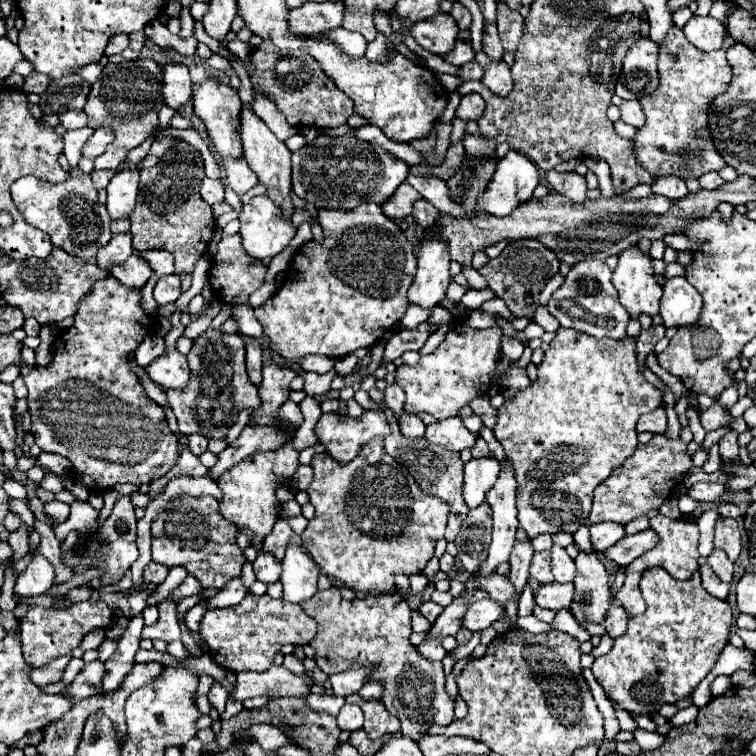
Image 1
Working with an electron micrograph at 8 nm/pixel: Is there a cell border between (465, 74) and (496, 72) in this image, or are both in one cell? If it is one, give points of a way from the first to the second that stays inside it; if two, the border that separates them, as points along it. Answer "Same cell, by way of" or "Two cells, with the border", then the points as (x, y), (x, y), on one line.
Two cells, with the border (475, 60), (480, 64), (480, 67), (484, 70), (484, 76), (481, 80)

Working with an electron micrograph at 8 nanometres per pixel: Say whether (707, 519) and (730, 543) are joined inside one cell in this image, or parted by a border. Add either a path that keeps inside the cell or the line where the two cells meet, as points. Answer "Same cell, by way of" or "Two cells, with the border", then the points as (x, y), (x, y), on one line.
Two cells, with the border (715, 548), (713, 546), (715, 524), (716, 521), (718, 521), (718, 519), (721, 517)

